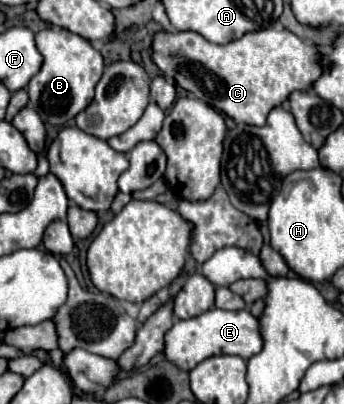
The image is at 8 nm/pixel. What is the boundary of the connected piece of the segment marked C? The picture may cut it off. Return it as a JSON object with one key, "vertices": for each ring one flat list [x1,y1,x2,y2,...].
{"vertices":[[266,27,266,29,244,33,240,39,234,39,226,45,210,43,196,31,176,31,176,33,158,31,152,37,150,53,152,53,152,61,156,63,156,67,162,71,166,79,172,79,182,89,194,93,196,99,226,113,236,123,248,123,248,125,264,125,266,113,274,105,280,105,282,101,286,101,288,95,296,89,308,91,322,73,320,53,316,51,316,47,304,43,292,31,276,29,276,27]]}

